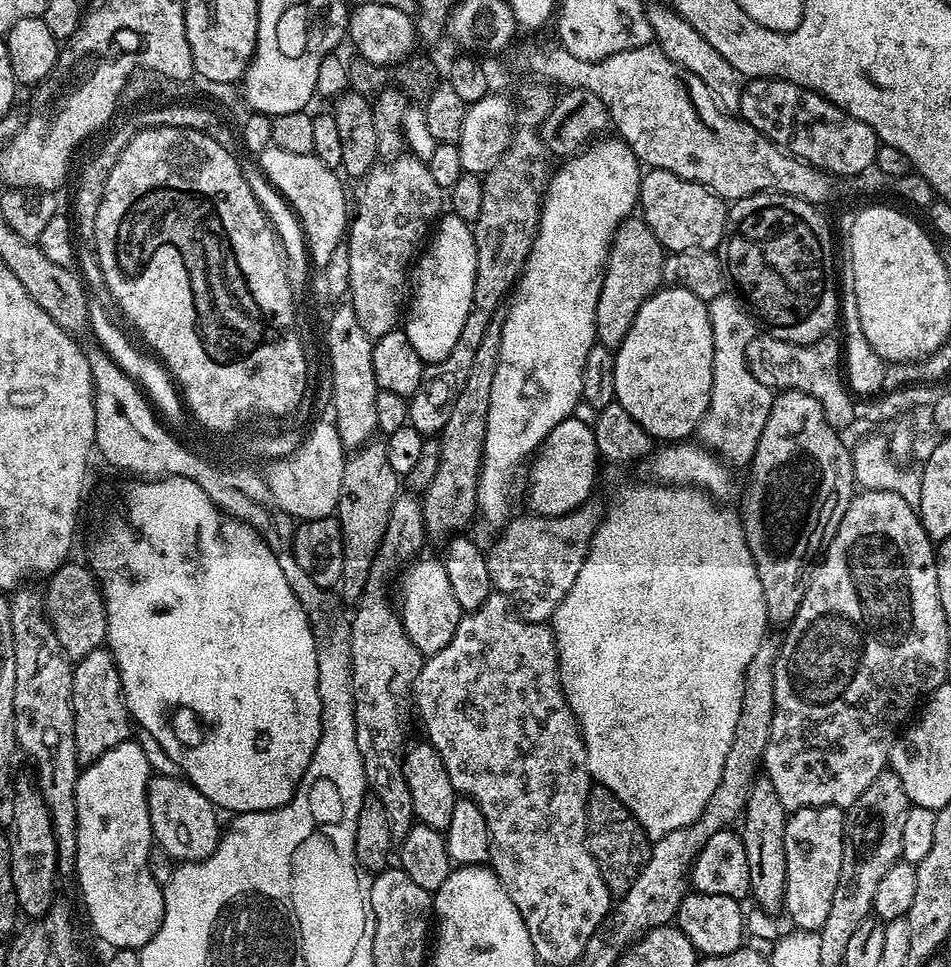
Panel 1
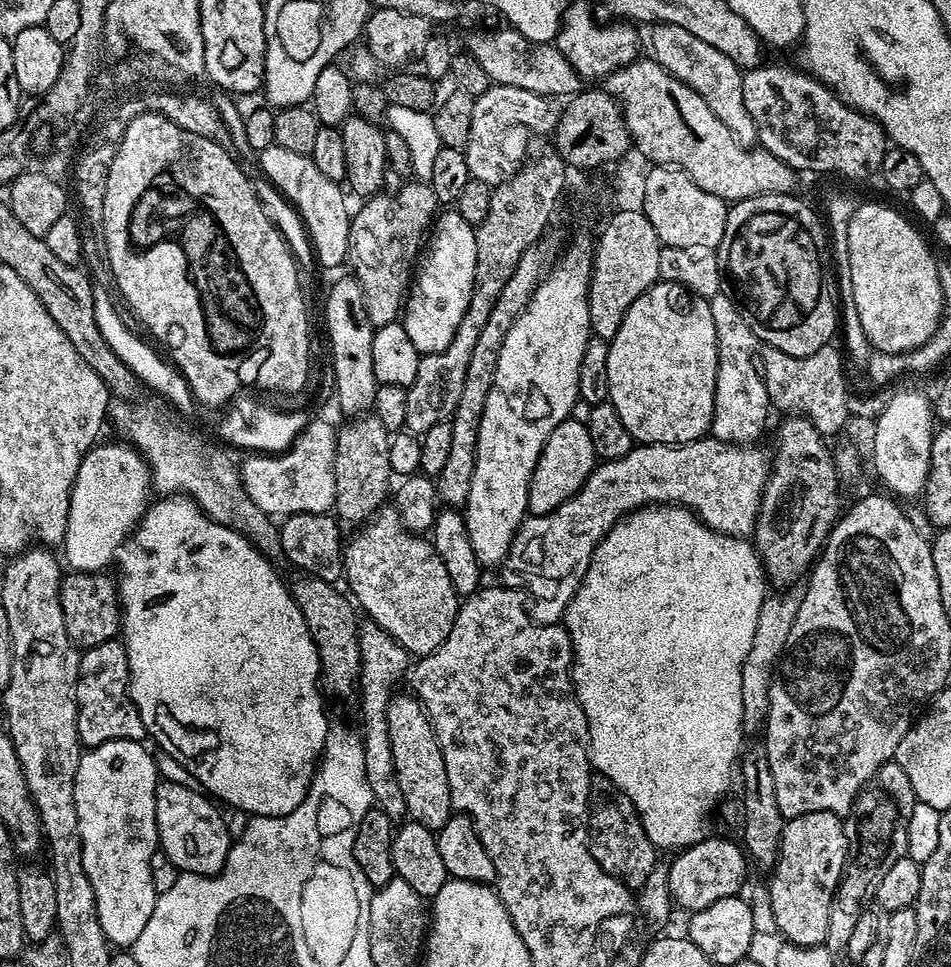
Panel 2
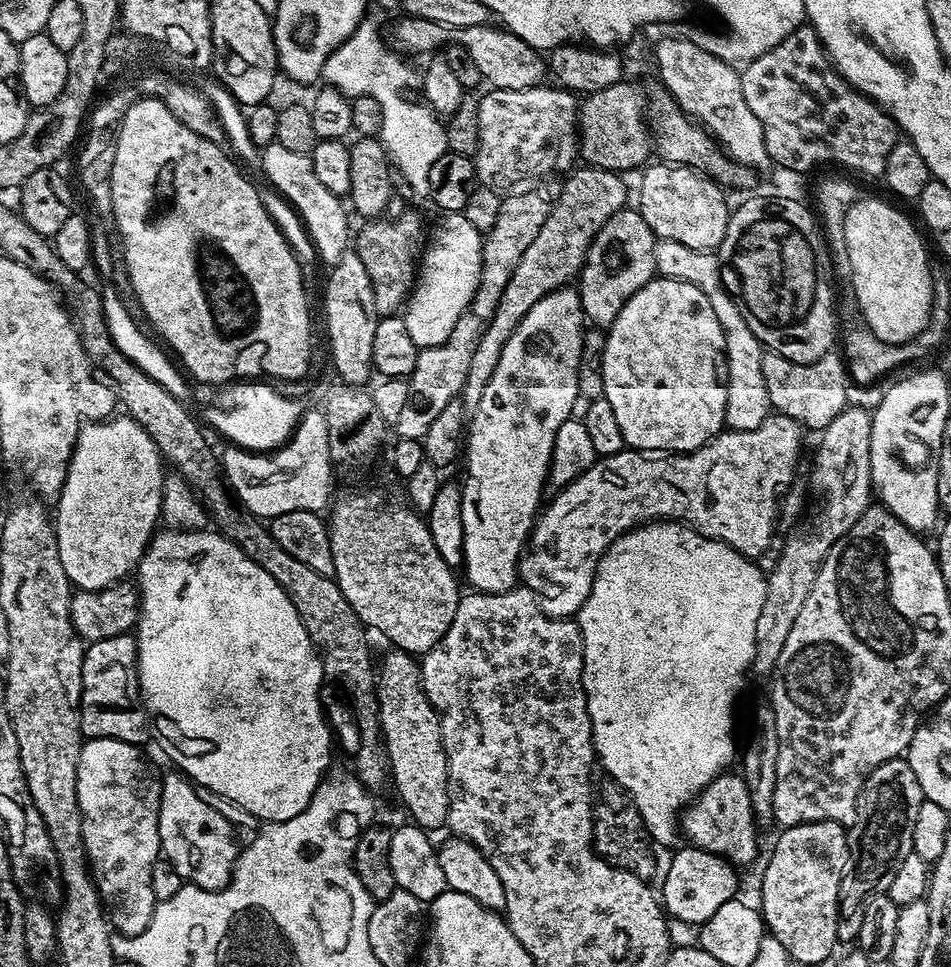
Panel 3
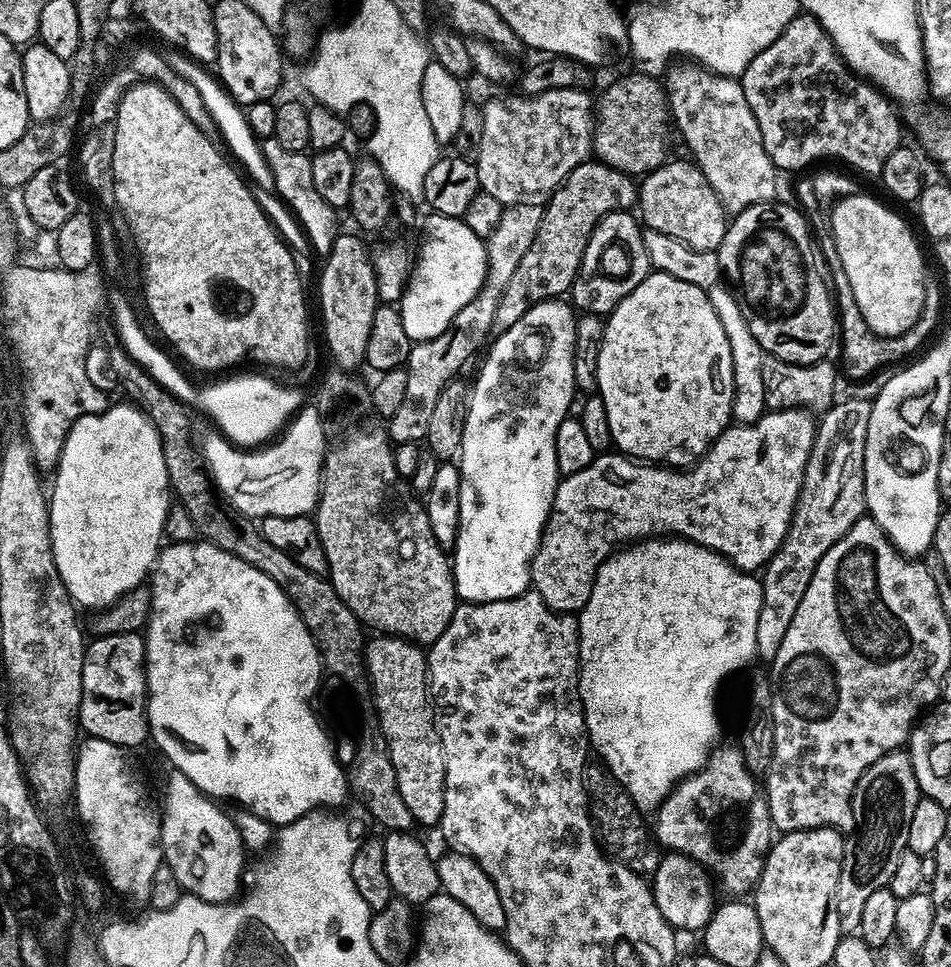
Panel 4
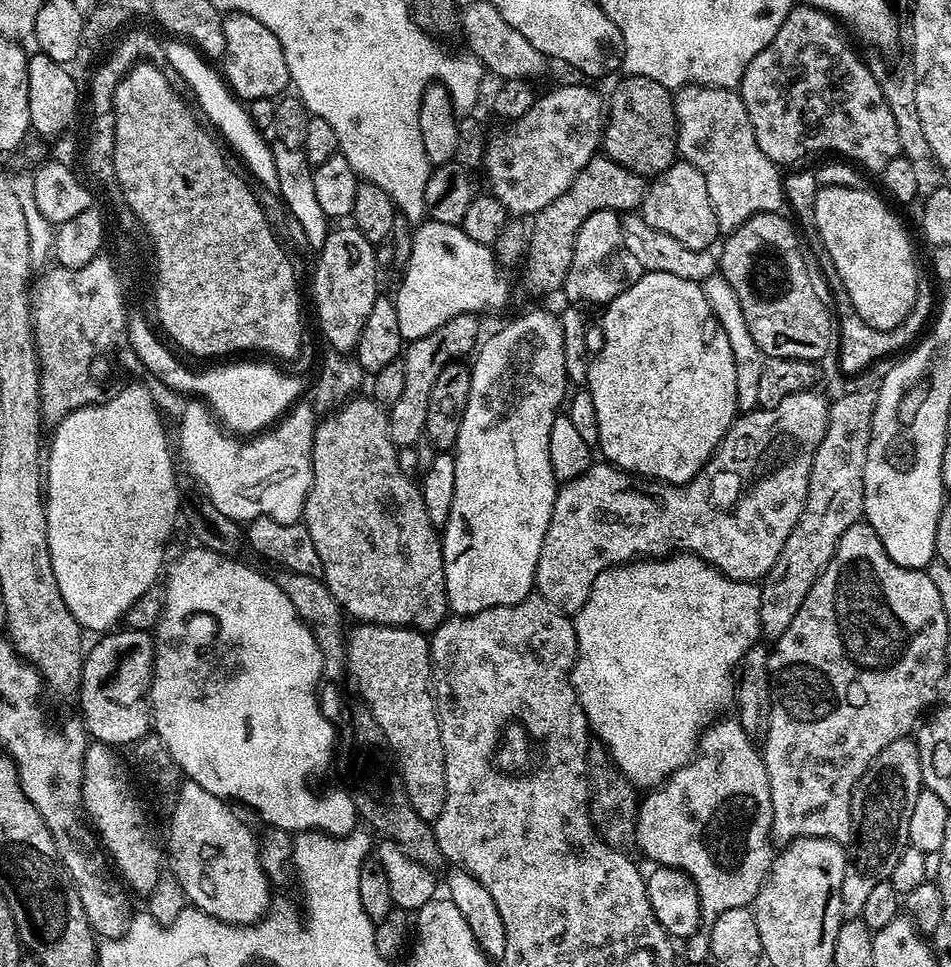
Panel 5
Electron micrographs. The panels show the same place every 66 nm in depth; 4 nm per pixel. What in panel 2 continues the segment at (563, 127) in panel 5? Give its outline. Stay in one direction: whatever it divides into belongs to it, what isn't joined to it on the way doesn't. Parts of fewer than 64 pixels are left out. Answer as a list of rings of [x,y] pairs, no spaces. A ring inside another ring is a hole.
[[[492,84],[483,95],[476,97],[470,138],[467,139],[467,146],[463,151],[472,179],[486,182],[491,188],[512,179],[527,159],[530,140],[533,136],[551,135],[560,120],[561,111],[561,105],[553,97],[534,94],[532,91],[522,90],[521,87]]]

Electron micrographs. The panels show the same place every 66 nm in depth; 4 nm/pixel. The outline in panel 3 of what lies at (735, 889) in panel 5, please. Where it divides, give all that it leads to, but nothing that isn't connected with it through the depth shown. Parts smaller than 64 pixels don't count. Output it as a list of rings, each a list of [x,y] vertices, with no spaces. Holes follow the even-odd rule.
[[[721,774],[707,784],[683,809],[682,832],[688,835],[689,845],[718,854],[733,866],[748,864],[756,856],[756,827],[758,821],[750,806],[750,790],[739,774]]]

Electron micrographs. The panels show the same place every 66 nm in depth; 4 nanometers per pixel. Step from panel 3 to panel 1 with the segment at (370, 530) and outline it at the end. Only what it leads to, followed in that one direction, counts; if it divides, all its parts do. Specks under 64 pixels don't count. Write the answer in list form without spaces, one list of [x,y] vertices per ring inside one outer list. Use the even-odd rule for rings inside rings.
[[[417,558],[403,569],[399,577],[398,611],[410,642],[414,642],[414,646],[418,646],[420,653],[427,658],[438,654],[438,650],[442,650],[448,645],[450,638],[454,638],[454,630],[458,630],[462,613],[450,587],[450,578],[446,578],[443,563],[439,559],[424,559]]]

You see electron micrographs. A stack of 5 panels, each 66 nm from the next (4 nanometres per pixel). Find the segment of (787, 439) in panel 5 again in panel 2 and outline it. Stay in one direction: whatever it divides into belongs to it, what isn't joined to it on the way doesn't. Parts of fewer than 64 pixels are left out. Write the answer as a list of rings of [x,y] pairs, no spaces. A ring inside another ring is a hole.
[[[701,438],[691,440],[688,444],[642,444],[632,447],[622,458],[597,463],[596,469],[590,478],[586,478],[582,490],[578,490],[574,498],[562,502],[562,506],[550,514],[528,516],[520,523],[504,563],[499,565],[499,583],[506,588],[519,588],[530,597],[533,620],[539,624],[557,623],[568,609],[568,603],[574,598],[578,586],[584,581],[594,550],[602,538],[617,520],[646,504],[678,504],[681,508],[695,512],[705,526],[716,532],[727,536],[751,537],[756,531],[760,499],[770,471],[769,453],[756,447],[760,446],[741,446],[715,438]]]

